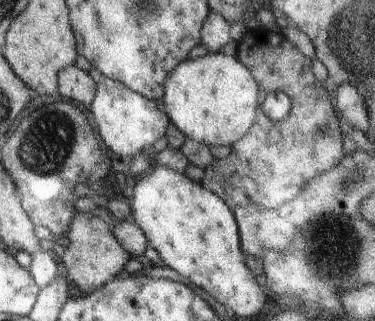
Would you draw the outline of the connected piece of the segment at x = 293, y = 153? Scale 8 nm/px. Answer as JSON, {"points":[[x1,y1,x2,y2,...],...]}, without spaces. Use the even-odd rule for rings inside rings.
{"points":[[265,28,247,30,232,52,259,84,258,112,254,128,232,145,226,159,216,160,204,168,200,184,218,194,226,204,230,204,230,208,257,204,273,209,294,199,310,180,334,168,342,160,344,132,341,118,334,106,321,99,314,90,317,81,312,74,312,61,280,31,273,33],[280,91,291,98,291,112,284,120,273,121,262,112,262,103,268,93]]}

